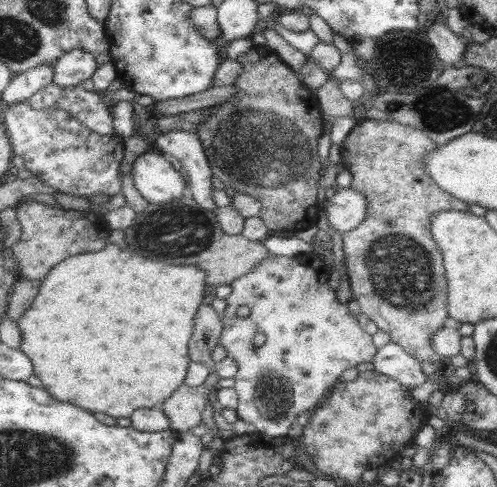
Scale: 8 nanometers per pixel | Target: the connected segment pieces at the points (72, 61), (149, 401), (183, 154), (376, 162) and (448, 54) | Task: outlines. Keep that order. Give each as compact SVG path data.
M76 49L64 55L55 65L55 83L62 88L80 86L84 80L92 79L100 68L96 54L86 49Z
M113 229L106 249L72 256L55 266L43 281L43 287L32 308L24 313L19 322L24 333L22 351L32 358L36 366L36 375L43 382L44 389L62 402L78 404L86 410L92 410L93 413L103 412L115 418L120 416L131 418L139 408L161 408L187 382L189 368L192 365L191 342L192 334L195 333L195 314L205 302L204 286L207 285L206 271L200 267L142 258L133 251L126 238L125 231Z
M181 129L158 135L153 145L158 151L174 155L182 161L190 175L190 194L193 199L199 204L199 208L213 212L217 207L211 195L213 186L210 176L213 172L201 141L192 132Z
M362 118L357 121L341 145L341 164L352 175L350 190L357 190L367 200L364 220L352 230L343 233L345 270L351 286L352 298L361 312L376 323L379 331L390 335L389 341L398 344L420 362L430 362L440 369L448 359L440 357L432 347L432 336L440 328L451 324L447 311L448 284L440 248L432 240L429 218L436 211L468 211L470 204L457 200L442 190L425 172L425 156L437 147L424 132L396 121Z
M440 18L430 26L430 42L438 58L446 65L455 66L463 58L466 42L449 29L446 22Z

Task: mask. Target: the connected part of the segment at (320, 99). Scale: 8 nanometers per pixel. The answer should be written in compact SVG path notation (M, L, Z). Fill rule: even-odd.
M330 77L314 91L322 115L328 114L332 118L353 116L356 104L342 94L339 83L339 81Z

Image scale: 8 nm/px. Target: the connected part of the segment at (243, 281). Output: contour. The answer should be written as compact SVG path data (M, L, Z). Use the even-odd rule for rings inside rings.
M306 254L294 255L293 257L270 255L263 261L260 261L249 273L246 273L243 277L237 278L231 282L232 292L225 299L226 308L224 311L224 332L223 337L220 338L220 346L224 347L226 351L226 357L236 361L238 363L238 372L234 377L236 386L233 390L237 393L238 406L236 414L244 422L249 422L254 425L254 428L259 433L268 435L270 437L288 436L290 427L295 422L298 415L314 410L315 406L332 392L332 388L340 382L340 374L346 370L346 368L354 368L364 362L374 362L378 350L373 344L373 336L367 334L360 328L359 322L350 311L348 311L347 303L341 303L336 299L336 290L332 289L330 285L324 286L320 282L320 271L318 269L319 260ZM239 306L248 306L250 308L250 314L246 318L240 318L236 315L236 309ZM256 333L264 333L266 335L266 341L262 346L254 346L254 337Z

